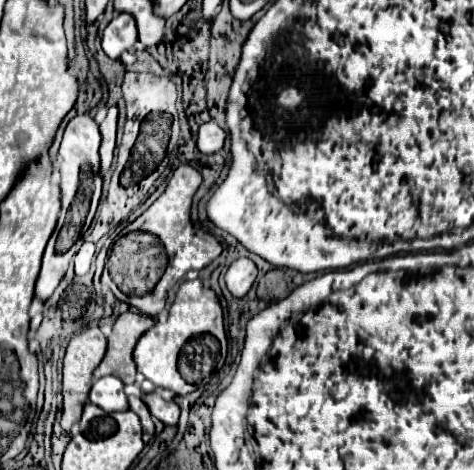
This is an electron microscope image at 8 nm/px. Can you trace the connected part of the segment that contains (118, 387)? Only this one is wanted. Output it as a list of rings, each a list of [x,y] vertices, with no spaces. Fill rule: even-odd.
[[[103,377],[93,383],[93,389],[89,393],[89,401],[99,405],[103,411],[123,411],[129,409],[127,395],[123,391],[123,383],[117,377]]]

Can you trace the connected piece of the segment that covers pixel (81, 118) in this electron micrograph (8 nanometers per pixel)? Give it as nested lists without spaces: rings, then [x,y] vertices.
[[[75,115],[65,129],[59,149],[63,209],[71,203],[77,191],[81,167],[93,167],[93,171],[99,169],[99,147],[99,125],[89,115]]]

